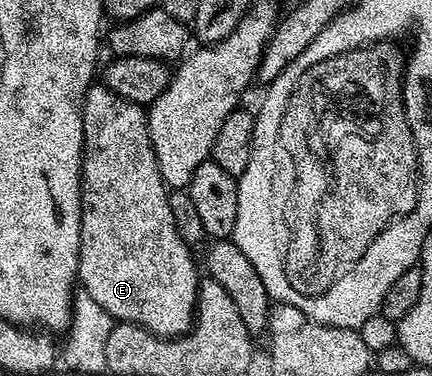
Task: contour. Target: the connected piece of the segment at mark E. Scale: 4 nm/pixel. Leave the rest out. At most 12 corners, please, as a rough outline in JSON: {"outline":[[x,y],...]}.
{"outline":[[82,103],[77,283],[153,336],[194,326],[143,105]]}

